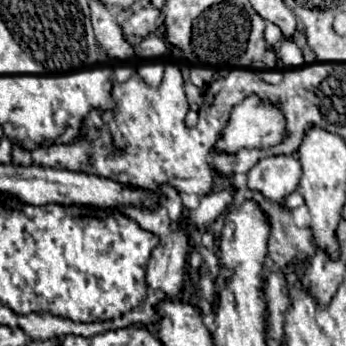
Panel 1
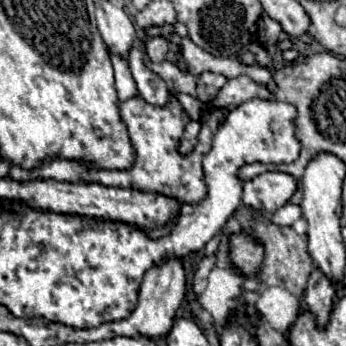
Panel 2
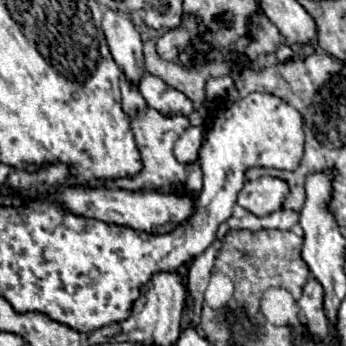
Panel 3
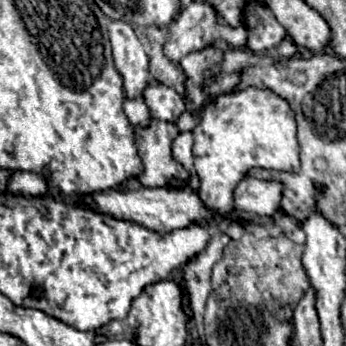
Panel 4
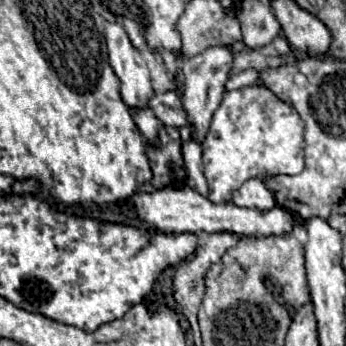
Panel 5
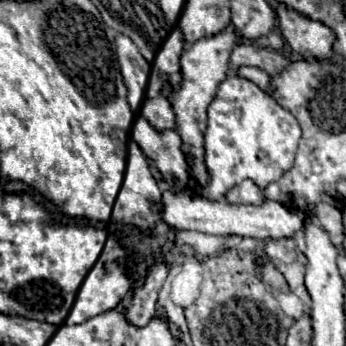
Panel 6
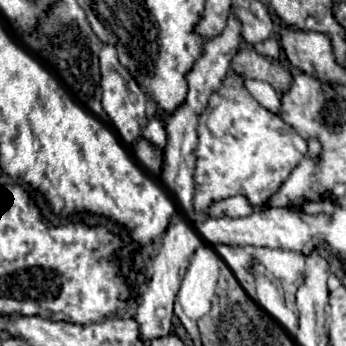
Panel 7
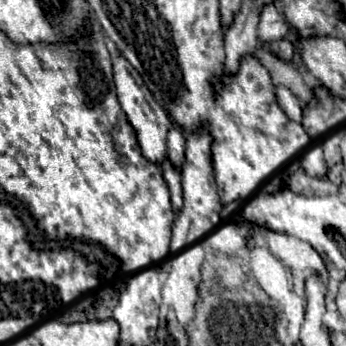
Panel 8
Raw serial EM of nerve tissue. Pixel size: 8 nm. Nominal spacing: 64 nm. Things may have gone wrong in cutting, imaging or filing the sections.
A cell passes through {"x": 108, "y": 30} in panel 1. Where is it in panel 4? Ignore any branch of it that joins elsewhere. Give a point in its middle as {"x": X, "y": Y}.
{"x": 131, "y": 60}

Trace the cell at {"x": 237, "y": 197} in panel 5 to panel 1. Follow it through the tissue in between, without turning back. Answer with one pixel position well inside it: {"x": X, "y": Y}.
{"x": 277, "y": 177}

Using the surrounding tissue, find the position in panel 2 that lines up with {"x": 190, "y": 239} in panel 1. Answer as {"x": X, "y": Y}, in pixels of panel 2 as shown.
{"x": 190, "y": 249}

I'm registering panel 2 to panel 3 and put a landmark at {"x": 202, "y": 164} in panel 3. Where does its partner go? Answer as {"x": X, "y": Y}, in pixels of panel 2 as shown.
{"x": 202, "y": 163}

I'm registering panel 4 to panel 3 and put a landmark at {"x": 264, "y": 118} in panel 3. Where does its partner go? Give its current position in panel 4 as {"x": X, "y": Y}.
{"x": 259, "y": 115}

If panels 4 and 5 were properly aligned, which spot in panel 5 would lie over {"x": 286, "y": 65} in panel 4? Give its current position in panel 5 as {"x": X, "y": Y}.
{"x": 284, "y": 65}

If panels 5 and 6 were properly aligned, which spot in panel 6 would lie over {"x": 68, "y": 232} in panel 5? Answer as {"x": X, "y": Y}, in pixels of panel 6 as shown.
{"x": 77, "y": 235}

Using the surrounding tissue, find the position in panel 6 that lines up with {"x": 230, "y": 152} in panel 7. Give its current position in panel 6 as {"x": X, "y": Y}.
{"x": 236, "y": 138}

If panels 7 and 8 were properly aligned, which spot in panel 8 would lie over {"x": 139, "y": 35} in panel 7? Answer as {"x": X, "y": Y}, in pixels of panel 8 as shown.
{"x": 148, "y": 33}

